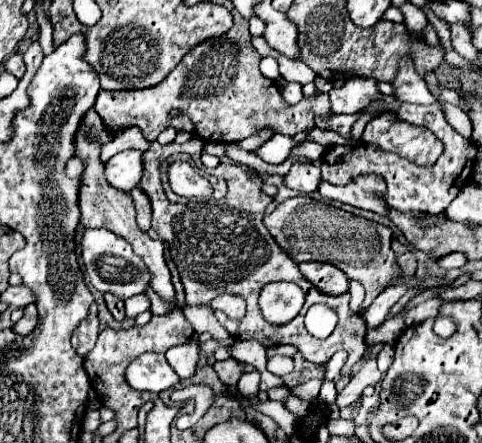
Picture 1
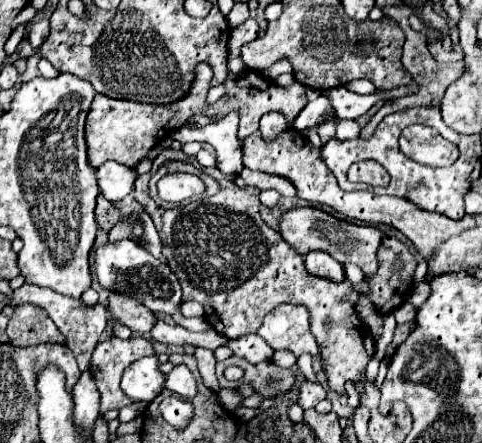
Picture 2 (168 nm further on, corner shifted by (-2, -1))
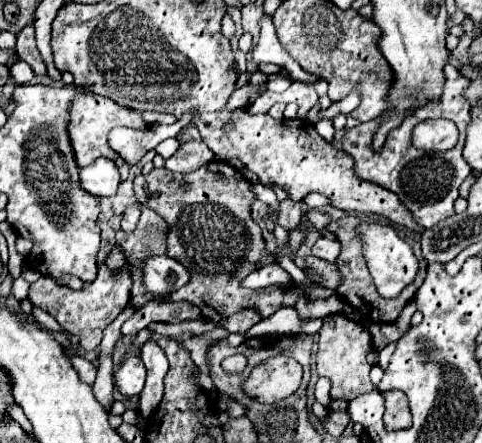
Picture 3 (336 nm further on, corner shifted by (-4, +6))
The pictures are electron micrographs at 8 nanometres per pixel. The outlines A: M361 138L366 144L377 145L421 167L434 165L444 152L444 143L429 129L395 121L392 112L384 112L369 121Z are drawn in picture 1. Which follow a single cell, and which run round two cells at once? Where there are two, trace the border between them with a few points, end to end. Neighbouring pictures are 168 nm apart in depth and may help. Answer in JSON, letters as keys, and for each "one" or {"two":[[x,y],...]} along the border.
{"A":"one"}

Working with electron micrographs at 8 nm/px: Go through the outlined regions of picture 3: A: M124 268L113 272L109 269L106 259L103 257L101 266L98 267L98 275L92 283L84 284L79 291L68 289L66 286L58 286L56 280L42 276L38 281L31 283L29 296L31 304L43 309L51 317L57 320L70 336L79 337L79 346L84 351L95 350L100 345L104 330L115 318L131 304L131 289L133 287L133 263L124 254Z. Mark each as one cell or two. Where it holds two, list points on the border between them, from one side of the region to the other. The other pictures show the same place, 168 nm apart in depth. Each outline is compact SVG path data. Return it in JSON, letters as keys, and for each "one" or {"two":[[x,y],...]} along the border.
{"A":"one"}

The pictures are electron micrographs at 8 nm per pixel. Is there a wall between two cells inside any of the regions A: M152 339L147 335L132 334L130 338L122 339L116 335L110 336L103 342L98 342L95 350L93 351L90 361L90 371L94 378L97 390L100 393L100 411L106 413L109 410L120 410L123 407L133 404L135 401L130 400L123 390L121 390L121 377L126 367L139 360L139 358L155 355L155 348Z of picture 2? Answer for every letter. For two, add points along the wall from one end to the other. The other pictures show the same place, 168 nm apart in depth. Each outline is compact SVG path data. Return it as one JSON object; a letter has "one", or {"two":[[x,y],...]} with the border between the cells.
{"A":"one"}

